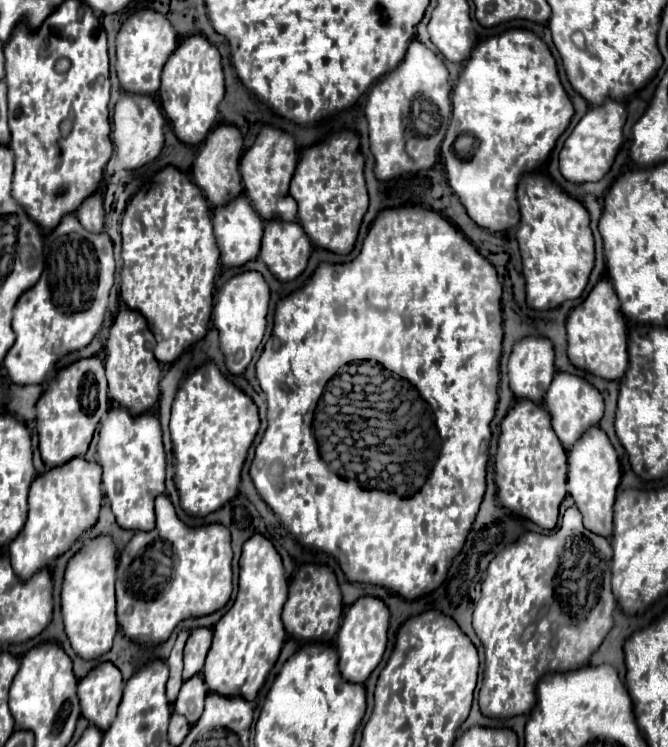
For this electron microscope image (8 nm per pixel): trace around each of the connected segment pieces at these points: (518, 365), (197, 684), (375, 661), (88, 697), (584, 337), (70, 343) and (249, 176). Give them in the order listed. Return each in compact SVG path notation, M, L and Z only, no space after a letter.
M526 336L516 342L508 358L508 378L516 398L542 404L554 372L554 346L548 338Z
M196 674L196 676L188 678L182 684L180 694L178 694L176 702L174 702L174 710L178 714L186 716L190 724L194 724L200 718L202 710L204 710L206 694L208 694L208 686L204 684L204 678L200 674Z
M362 596L354 604L350 604L344 612L342 626L336 634L336 648L340 654L340 670L342 676L350 682L366 682L370 672L380 664L384 650L386 650L386 632L390 622L390 610L388 606L374 596Z
M102 662L78 682L82 714L96 728L106 730L122 698L122 674L112 662Z
M602 278L590 290L586 300L576 306L566 320L568 332L568 358L574 366L588 370L596 376L608 380L620 380L628 368L628 350L626 350L626 318L620 312L620 302L610 280Z
M68 214L60 220L60 224L44 236L44 258L46 266L40 280L28 288L14 306L12 328L16 332L16 342L8 350L4 358L4 366L16 384L42 384L52 378L56 372L54 364L60 356L80 350L92 342L96 332L102 326L104 312L108 308L108 292L114 284L114 256L112 256L112 240L106 232L92 234L82 228L74 214Z
M262 126L260 134L256 136L254 144L246 150L246 154L240 160L240 174L242 174L242 184L244 184L244 194L248 194L250 202L254 204L256 212L266 218L280 218L280 220L296 220L296 200L288 192L290 178L294 174L298 162L298 148L294 142L294 136L278 130L274 126Z

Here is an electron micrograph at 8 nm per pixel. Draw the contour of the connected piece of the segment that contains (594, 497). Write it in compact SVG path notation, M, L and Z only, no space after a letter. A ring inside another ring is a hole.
M600 426L588 428L588 432L584 432L584 436L580 436L580 440L576 440L568 452L568 494L574 498L576 508L582 512L584 526L606 538L612 534L612 506L618 482L620 464L612 442Z

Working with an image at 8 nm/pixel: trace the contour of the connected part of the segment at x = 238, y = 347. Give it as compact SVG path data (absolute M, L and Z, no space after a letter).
M248 270L232 276L216 294L212 324L220 332L220 348L226 356L226 366L232 374L242 374L250 364L258 344L262 342L266 330L266 312L268 312L270 288L260 272Z

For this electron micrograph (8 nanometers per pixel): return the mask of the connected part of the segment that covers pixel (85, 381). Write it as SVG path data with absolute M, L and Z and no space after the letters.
M100 356L80 358L60 370L60 376L46 384L40 400L36 402L36 428L40 438L40 454L48 468L60 466L74 456L82 456L92 440L96 424L108 412L108 384Z

